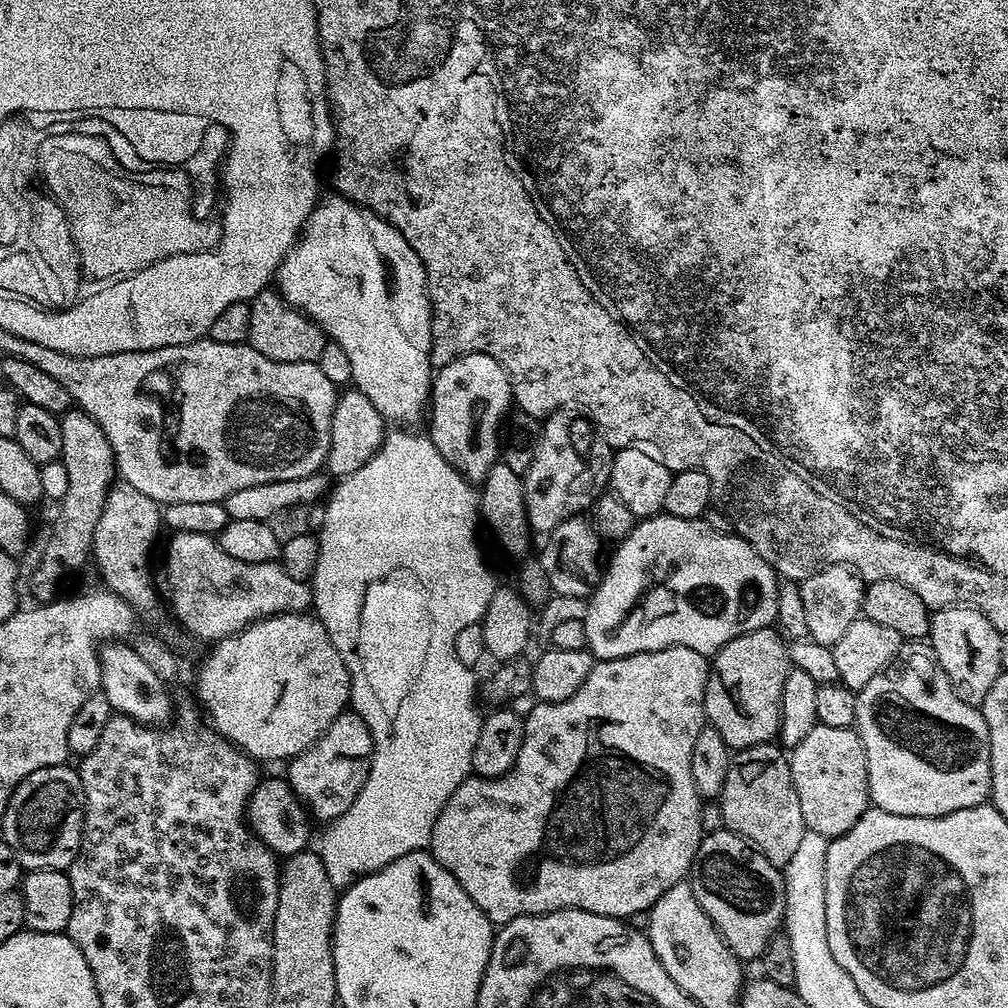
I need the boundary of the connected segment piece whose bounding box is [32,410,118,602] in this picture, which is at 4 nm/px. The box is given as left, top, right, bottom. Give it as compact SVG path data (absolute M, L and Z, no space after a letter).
M69 410L60 416L62 426L62 450L60 459L66 466L66 474L70 479L66 481L66 498L58 501L60 508L56 512L56 521L48 532L48 541L40 552L40 561L36 564L36 573L32 576L32 596L36 602L51 602L57 599L60 583L71 572L76 572L84 563L89 563L92 555L92 543L94 542L94 530L98 530L98 518L102 518L102 506L108 497L108 490L117 479L116 459L114 450L98 422L90 418L90 414L79 410Z

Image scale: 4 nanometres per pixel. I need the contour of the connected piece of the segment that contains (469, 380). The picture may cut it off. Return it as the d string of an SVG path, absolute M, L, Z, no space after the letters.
M467 352L457 360L439 365L432 381L426 432L446 462L462 466L465 480L483 482L490 466L497 463L502 429L509 419L508 411L513 408L512 384L506 370L486 354Z

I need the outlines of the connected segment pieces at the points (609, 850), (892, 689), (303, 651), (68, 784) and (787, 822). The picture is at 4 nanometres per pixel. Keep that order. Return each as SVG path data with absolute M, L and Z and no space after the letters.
M663 648L657 652L639 652L633 656L623 656L617 660L596 660L595 663L593 663L590 674L586 678L586 682L581 688L574 690L574 694L570 698L566 698L566 702L550 702L549 704L537 702L534 710L530 710L530 714L524 717L522 746L518 750L518 758L509 772L501 776L495 776L494 778L486 778L485 776L475 774L469 775L467 780L460 783L458 790L454 790L454 794L450 794L446 806L440 811L438 818L434 822L430 851L433 858L435 858L447 872L454 874L454 878L462 886L462 890L466 890L466 894L470 894L470 898L474 898L474 902L484 911L486 918L491 920L493 925L509 924L510 921L519 916L540 916L543 912L557 912L563 908L586 910L590 914L627 918L638 911L648 911L654 902L658 902L658 898L660 898L666 890L670 890L670 886L681 883L681 881L691 873L694 854L698 850L702 839L700 830L700 806L702 797L696 792L694 774L690 774L690 754L694 750L694 741L698 738L698 734L706 727L704 695L706 694L706 686L708 685L709 671L709 657L698 654L689 648Z
M924 642L901 643L892 663L879 672L864 688L856 692L856 733L862 738L866 750L866 770L868 771L868 794L871 803L877 808L899 816L945 816L954 810L966 810L985 803L992 794L992 767L990 766L990 730L986 726L983 711L975 704L967 704L956 693L956 687L942 670L942 666L932 655L932 649Z
M282 612L278 616L266 616L262 620L255 620L253 624L248 624L242 631L235 632L232 636L223 636L209 648L212 649L209 650L208 657L201 662L200 673L196 676L196 696L208 707L209 717L207 716L207 719L217 734L230 741L233 746L239 748L252 760L257 762L291 760L293 756L298 756L301 752L311 748L318 737L330 726L330 722L334 722L334 718L338 718L341 712L349 707L352 675L346 670L346 662L342 662L340 652L334 646L334 642L330 642L330 634L326 634L326 626L322 626L322 622L316 619L315 615L302 612Z
M64 764L34 770L16 787L2 818L2 838L14 850L21 869L65 871L80 853L84 829L84 791L79 771Z
M772 742L739 749L730 770L726 770L726 782L718 797L724 828L748 841L766 862L781 870L790 862L806 830L788 761L785 749Z

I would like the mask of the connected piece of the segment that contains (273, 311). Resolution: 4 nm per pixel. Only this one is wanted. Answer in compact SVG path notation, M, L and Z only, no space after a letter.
M265 290L259 292L257 296L248 304L250 310L250 334L247 343L252 345L258 354L270 358L274 362L306 362L315 364L322 354L322 346L326 343L324 332L308 316L303 316L297 308L291 308L285 300L280 297L280 293L275 290Z

